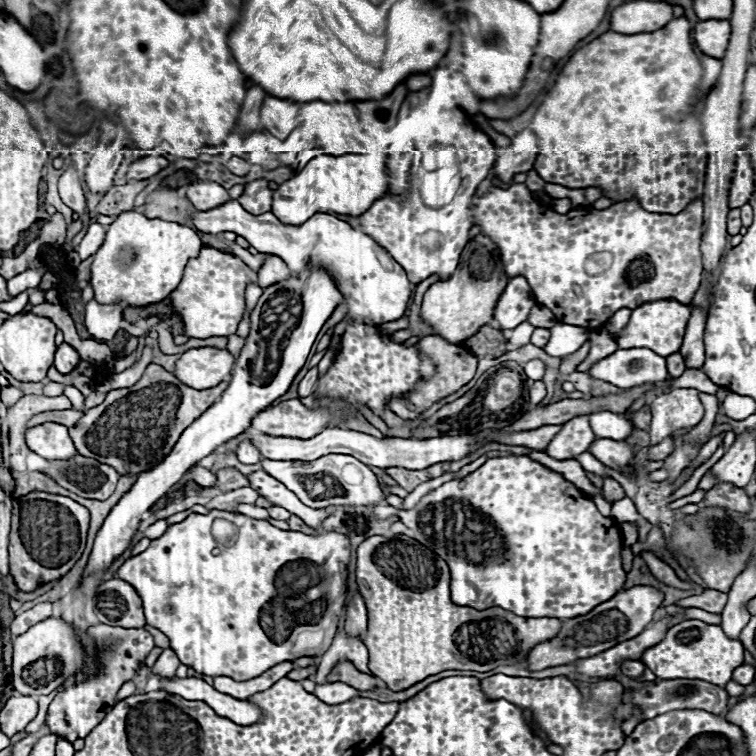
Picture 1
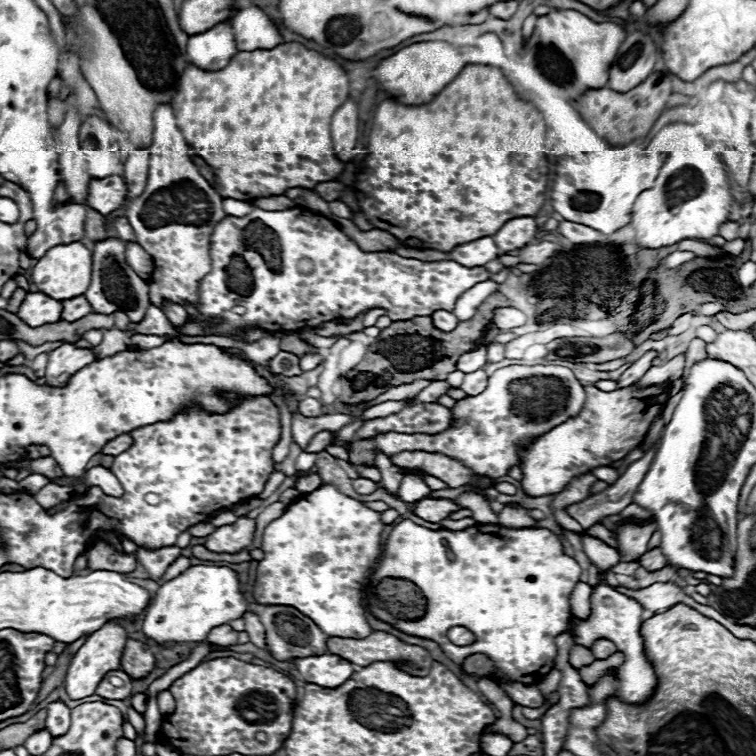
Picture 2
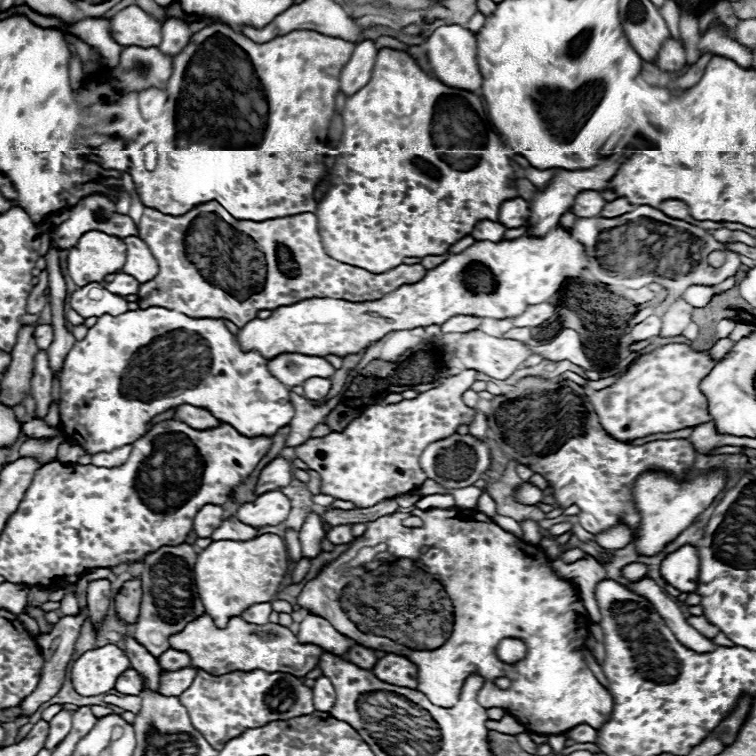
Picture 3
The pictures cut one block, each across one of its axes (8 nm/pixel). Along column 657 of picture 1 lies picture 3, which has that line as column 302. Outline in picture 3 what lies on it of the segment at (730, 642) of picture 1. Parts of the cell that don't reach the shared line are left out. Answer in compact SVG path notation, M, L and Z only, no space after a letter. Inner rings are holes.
M198 616L188 622L182 632L176 632L168 638L170 648L186 652L194 668L200 668L208 674L226 674L226 672L252 672L256 668L264 672L288 672L294 676L304 676L318 664L322 650L312 644L300 644L298 638L280 624L248 624L240 616L230 618L226 628L216 628L210 616Z

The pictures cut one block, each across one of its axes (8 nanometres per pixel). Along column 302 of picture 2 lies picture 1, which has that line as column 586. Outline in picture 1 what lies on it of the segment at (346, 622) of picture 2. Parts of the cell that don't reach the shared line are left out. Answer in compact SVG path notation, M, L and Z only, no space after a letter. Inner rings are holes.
M530 456L488 458L478 470L460 480L438 486L428 492L416 508L400 510L396 516L412 532L414 540L424 542L422 526L418 526L418 522L422 522L422 516L428 516L430 512L434 516L434 504L446 504L446 500L452 500L448 518L452 516L454 528L426 548L448 562L452 572L452 602L458 606L470 606L476 610L500 606L524 618L570 620L610 600L624 586L626 572L622 570L620 558L620 526L612 518L602 516L596 504L562 474L546 468Z

